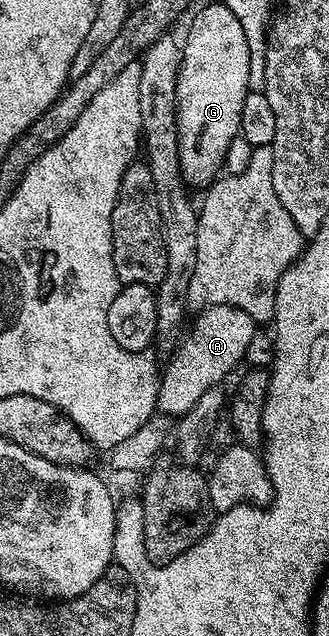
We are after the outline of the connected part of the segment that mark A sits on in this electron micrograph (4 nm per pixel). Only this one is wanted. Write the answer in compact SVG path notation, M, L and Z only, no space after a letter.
M214 305L195 316L188 336L180 343L180 348L172 355L168 364L163 364L159 376L160 388L156 398L159 414L179 417L186 414L206 393L206 389L221 386L224 378L241 362L245 362L247 347L258 332L258 324L242 309L234 305Z

